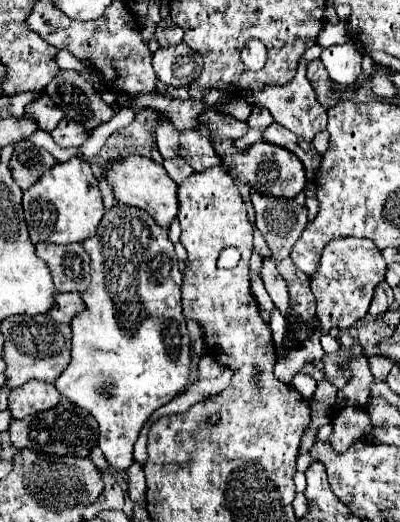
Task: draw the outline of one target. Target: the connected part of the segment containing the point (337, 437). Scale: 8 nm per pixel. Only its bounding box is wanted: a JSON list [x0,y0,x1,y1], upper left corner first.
[316,406,372,452]

